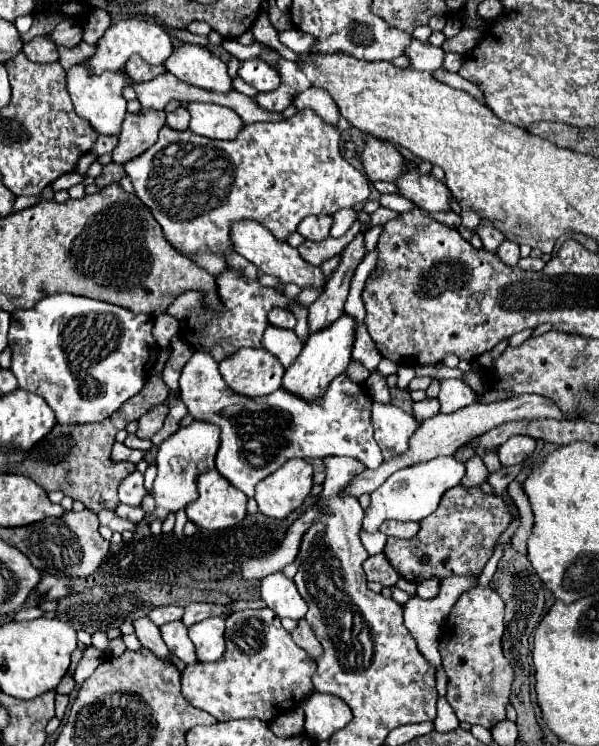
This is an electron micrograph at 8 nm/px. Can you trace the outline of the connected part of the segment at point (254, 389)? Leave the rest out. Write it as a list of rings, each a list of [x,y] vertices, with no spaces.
[[[264,349],[236,351],[218,363],[226,385],[238,395],[258,397],[276,391],[282,385],[284,369],[280,361]]]

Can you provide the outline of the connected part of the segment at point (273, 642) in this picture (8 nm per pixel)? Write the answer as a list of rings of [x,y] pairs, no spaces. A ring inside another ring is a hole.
[[[244,609],[226,619],[226,651],[222,659],[216,663],[186,665],[182,695],[194,707],[212,713],[218,721],[256,717],[268,723],[280,711],[300,705],[314,693],[314,673],[316,661],[294,643],[272,609]]]

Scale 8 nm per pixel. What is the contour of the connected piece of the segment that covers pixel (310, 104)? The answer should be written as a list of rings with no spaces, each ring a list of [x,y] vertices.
[[[310,87],[306,91],[302,91],[302,95],[296,95],[296,101],[292,103],[298,111],[302,109],[312,109],[316,115],[320,115],[320,119],[324,119],[324,123],[338,127],[340,121],[340,111],[334,103],[334,99],[330,97],[328,91],[318,89],[318,87]]]

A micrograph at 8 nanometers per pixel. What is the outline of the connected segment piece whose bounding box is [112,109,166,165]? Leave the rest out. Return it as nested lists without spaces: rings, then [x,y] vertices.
[[[140,109],[138,113],[126,113],[118,145],[112,151],[112,161],[124,165],[126,161],[138,157],[144,149],[152,147],[164,123],[166,123],[164,111]]]

